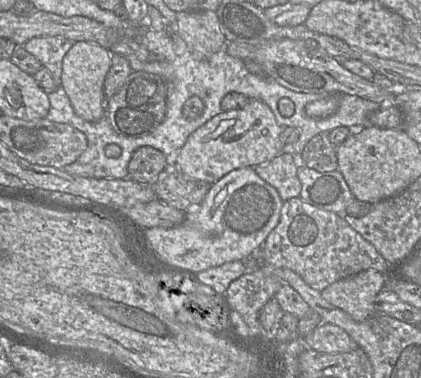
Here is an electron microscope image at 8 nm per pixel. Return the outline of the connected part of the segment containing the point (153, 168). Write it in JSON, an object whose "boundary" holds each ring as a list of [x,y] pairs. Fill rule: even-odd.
{"boundary":[[[139,147],[128,163],[128,177],[140,183],[152,184],[171,159],[154,147]]]}

